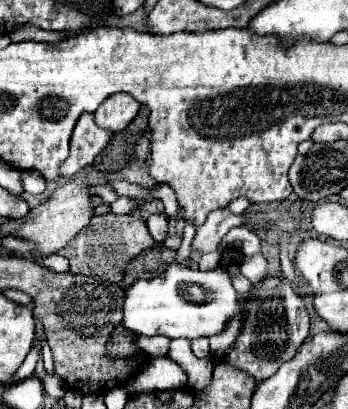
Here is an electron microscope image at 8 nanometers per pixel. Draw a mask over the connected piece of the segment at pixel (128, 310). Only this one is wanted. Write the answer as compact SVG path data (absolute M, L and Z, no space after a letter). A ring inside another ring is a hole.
M187 225L183 243L177 249L175 261L155 279L145 281L137 279L133 285L125 287L125 299L123 299L123 327L131 333L139 335L165 335L169 339L199 339L199 337L211 337L227 325L227 319L231 319L237 313L237 299L235 289L229 281L229 275L223 269L215 271L193 271L185 263L189 257L189 243L195 237L195 227Z

